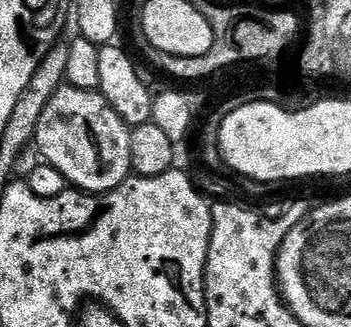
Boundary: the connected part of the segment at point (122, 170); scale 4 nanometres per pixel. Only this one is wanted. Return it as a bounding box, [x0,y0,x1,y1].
[33,85,132,195]

